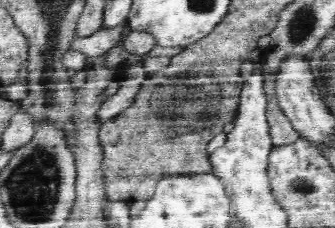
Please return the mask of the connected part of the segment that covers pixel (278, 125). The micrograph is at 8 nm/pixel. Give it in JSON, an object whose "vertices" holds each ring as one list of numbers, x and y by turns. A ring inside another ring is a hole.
{"vertices":[[274,76,265,77,263,90,268,102,266,115,273,146,286,146,299,141,301,139,300,133,294,130,292,122,279,106]]}

